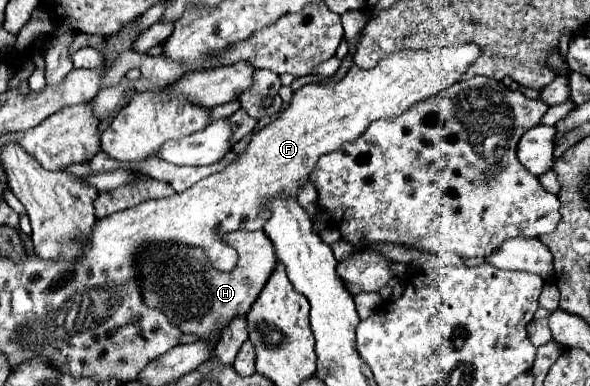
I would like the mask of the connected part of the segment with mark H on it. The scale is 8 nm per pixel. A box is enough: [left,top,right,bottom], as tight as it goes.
[137,231,277,349]

